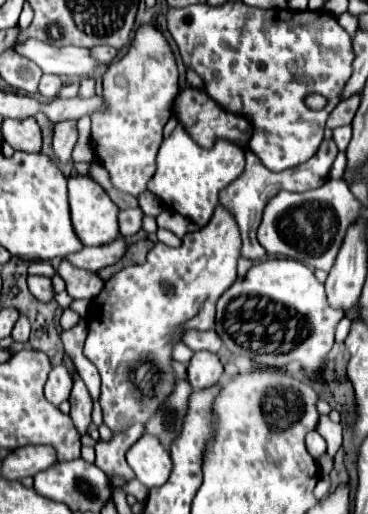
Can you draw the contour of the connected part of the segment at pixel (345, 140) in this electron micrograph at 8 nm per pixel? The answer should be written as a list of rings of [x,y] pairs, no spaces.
[[[350,125],[348,127],[336,127],[334,129],[334,141],[336,141],[336,145],[338,145],[340,151],[346,151],[350,139],[352,139],[352,127]]]

